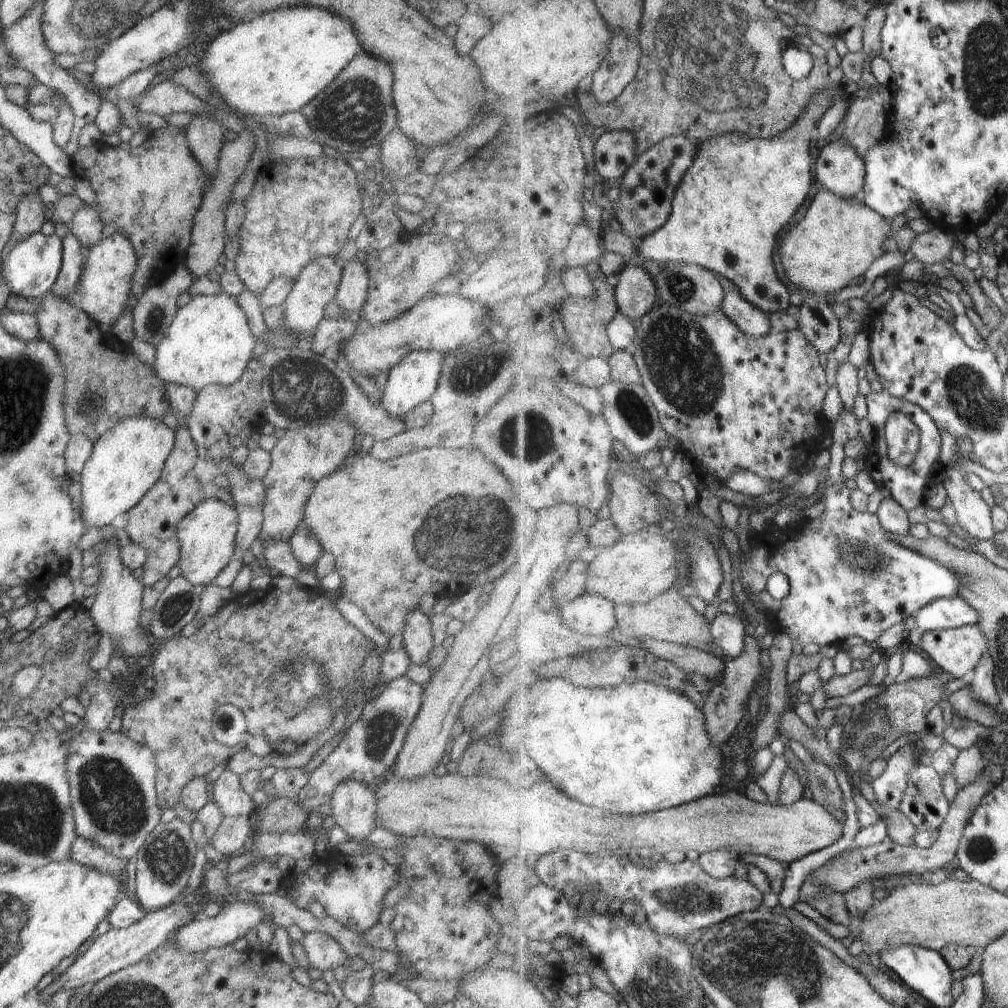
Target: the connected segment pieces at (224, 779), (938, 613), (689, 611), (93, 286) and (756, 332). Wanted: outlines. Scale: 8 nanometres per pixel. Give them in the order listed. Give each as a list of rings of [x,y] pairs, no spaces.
[[[225,769],[224,772],[220,774],[220,778],[213,784],[213,787],[213,802],[218,806],[218,809],[224,817],[252,817],[257,806],[251,796],[242,789],[238,775]]]
[[[961,595],[958,598],[934,600],[914,617],[917,629],[922,635],[930,630],[950,630],[978,625],[982,620],[982,614],[974,610]]]
[[[679,586],[664,592],[649,604],[622,604],[617,606],[617,620],[621,633],[628,638],[654,638],[664,642],[677,643],[678,645],[689,645],[714,652],[722,656],[723,660],[729,663],[729,658],[722,655],[713,636],[713,628],[710,620],[705,614],[700,614],[692,602],[680,592]]]
[[[107,231],[98,244],[90,246],[83,264],[84,272],[80,276],[80,289],[78,289],[80,297],[74,302],[98,326],[106,324],[112,327],[118,316],[124,314],[130,300],[130,290],[132,290],[130,282],[136,272],[136,254],[132,244],[120,232],[110,234]]]
[[[737,286],[735,289],[727,291],[724,307],[726,316],[752,338],[762,338],[770,334],[774,326],[768,314],[748,302]]]

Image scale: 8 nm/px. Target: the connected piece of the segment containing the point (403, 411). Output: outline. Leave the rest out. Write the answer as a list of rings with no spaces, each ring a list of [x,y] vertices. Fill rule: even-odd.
[[[416,350],[416,352],[408,352],[398,366],[392,368],[388,372],[388,380],[386,380],[386,386],[383,390],[381,397],[381,407],[384,408],[384,412],[388,412],[390,416],[403,419],[412,408],[416,408],[424,402],[430,401],[435,394],[440,370],[442,370],[442,360],[444,360],[445,354],[440,352],[422,352],[422,350]]]

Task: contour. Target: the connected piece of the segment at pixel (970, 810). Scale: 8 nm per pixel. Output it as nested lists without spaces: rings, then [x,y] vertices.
[[[982,774],[978,782],[959,790],[957,797],[951,804],[949,816],[937,835],[937,841],[928,849],[898,844],[888,836],[878,846],[871,846],[866,850],[854,850],[854,852],[842,853],[838,855],[838,858],[834,857],[813,873],[813,876],[821,877],[822,882],[828,885],[830,890],[846,894],[853,888],[862,885],[864,881],[873,881],[888,876],[888,874],[921,874],[924,876],[925,872],[935,873],[937,870],[946,868],[955,858],[959,858],[958,854],[964,832],[968,828],[971,817],[984,800],[984,796],[996,788],[994,778],[990,774]]]

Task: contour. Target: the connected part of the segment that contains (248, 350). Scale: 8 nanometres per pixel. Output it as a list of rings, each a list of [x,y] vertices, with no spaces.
[[[226,292],[191,298],[176,312],[166,336],[156,346],[154,374],[160,382],[192,388],[195,394],[206,386],[230,386],[242,377],[255,356],[256,341],[236,298]]]

